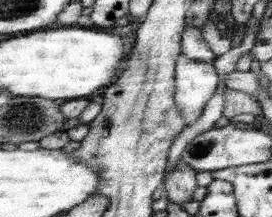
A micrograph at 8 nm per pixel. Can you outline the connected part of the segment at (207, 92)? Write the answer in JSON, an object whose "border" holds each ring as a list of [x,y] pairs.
{"border":[[[181,54],[175,65],[177,90],[174,99],[182,109],[187,127],[199,120],[205,104],[215,94],[219,78],[213,63],[193,61]]]}

